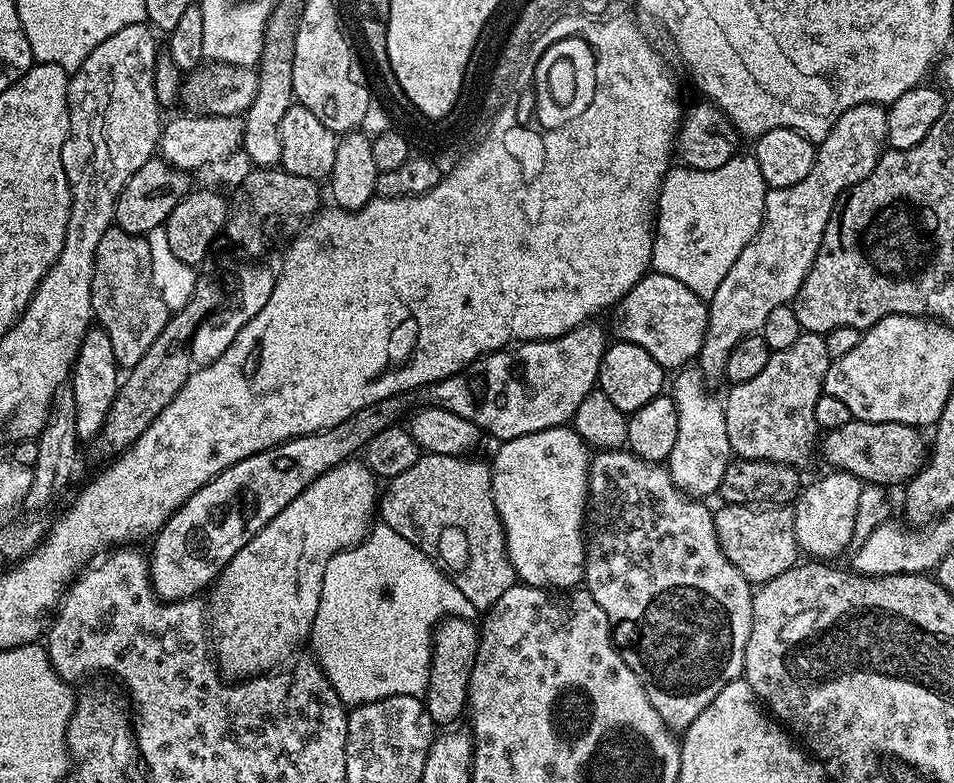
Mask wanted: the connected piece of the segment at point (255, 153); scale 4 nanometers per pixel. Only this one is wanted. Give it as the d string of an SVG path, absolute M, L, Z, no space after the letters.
M275 13L268 21L264 34L263 52L256 66L259 78L257 94L245 112L242 120L242 150L255 167L275 167L281 158L281 139L278 126L282 116L293 103L293 38L295 36L291 19Z

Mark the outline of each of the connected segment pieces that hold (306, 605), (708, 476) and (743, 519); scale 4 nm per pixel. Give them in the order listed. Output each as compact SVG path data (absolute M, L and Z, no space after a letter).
M343 462L336 468L323 472L314 482L310 482L310 486L306 486L306 490L302 490L298 494L298 498L294 498L294 502L290 502L272 521L266 526L262 526L262 530L258 530L258 534L254 534L254 538L250 538L250 542L246 542L246 546L242 546L242 550L238 550L238 554L234 554L234 558L230 558L228 565L220 571L214 587L211 589L213 592L212 608L210 604L210 636L214 641L214 656L218 661L219 671L225 677L251 678L271 673L273 670L287 665L297 655L295 652L299 650L300 643L303 640L305 643L311 637L314 618L318 614L318 602L322 598L322 578L326 578L326 566L330 562L330 558L334 558L334 554L343 552L346 548L353 548L355 544L360 543L368 535L370 525L374 520L374 513L378 508L377 477L374 475L373 469L364 462L361 464L352 463L354 462Z
M684 366L675 376L676 381L670 384L670 395L678 410L678 438L666 461L668 473L683 491L694 492L694 489L698 489L719 493L722 474L734 456L730 438L726 434L723 403L707 392L705 379L695 367Z
M724 504L715 509L712 521L726 558L749 582L759 586L797 563L798 545L792 518L793 513L784 506Z

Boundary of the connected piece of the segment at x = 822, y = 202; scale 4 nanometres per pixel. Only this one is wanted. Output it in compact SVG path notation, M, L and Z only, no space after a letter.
M859 104L850 110L846 110L834 122L833 128L823 141L818 144L816 149L816 161L810 170L810 174L806 174L806 178L802 178L802 182L794 182L794 186L786 186L785 188L768 188L764 194L764 220L760 223L760 228L756 232L756 237L745 246L742 254L738 254L738 258L734 262L734 266L730 266L730 270L726 270L726 278L722 278L722 282L718 282L718 290L714 290L714 294L707 301L708 306L708 325L706 326L706 334L702 338L702 346L698 355L698 368L701 373L709 381L721 379L724 376L724 367L726 366L726 358L730 358L730 350L734 350L734 346L738 346L738 342L742 342L742 338L747 336L755 336L761 331L766 322L766 317L769 316L770 310L776 309L783 304L791 304L795 300L798 290L802 286L802 282L806 278L806 274L810 270L810 266L816 257L816 251L820 249L822 242L822 234L826 230L826 222L830 218L833 208L836 207L836 201L854 187L858 182L862 182L874 170L874 166L880 161L880 153L882 145L888 138L888 114L887 111L879 104Z

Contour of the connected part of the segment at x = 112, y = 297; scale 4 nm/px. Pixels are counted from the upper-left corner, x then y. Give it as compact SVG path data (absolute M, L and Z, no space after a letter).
M117 226L106 230L96 247L96 267L92 271L92 311L99 327L114 346L114 358L121 369L135 368L162 334L170 310L152 286L150 246L143 235L132 235Z

